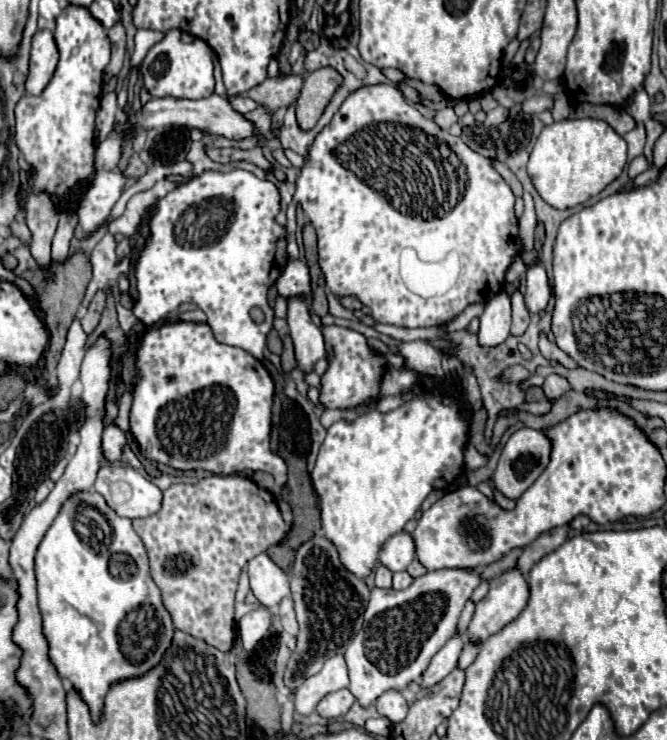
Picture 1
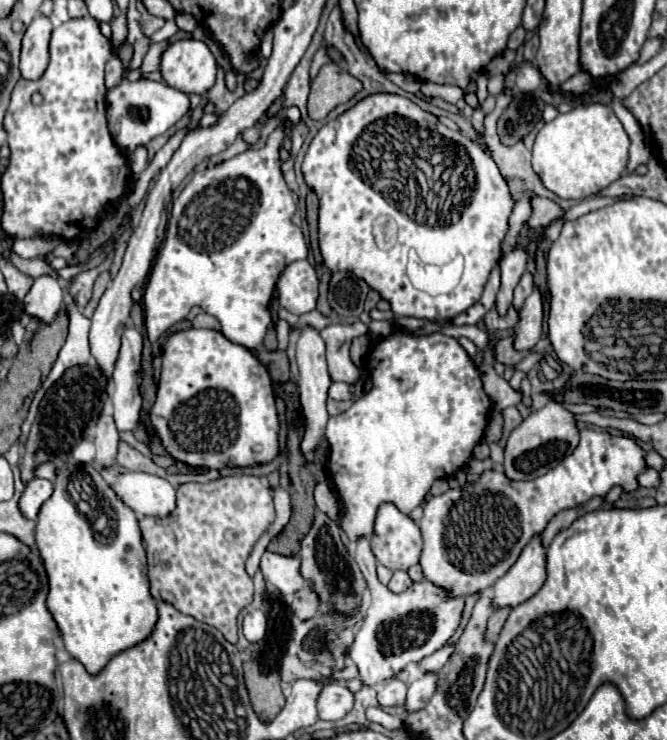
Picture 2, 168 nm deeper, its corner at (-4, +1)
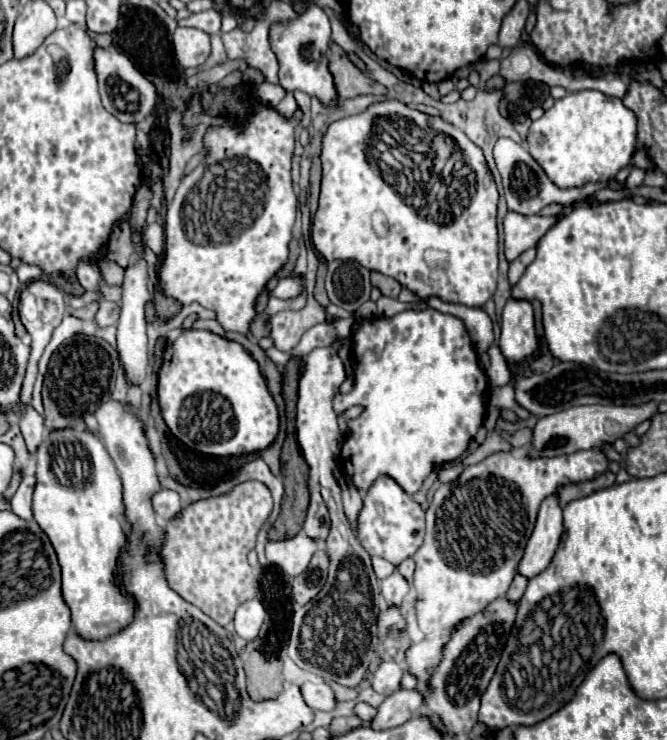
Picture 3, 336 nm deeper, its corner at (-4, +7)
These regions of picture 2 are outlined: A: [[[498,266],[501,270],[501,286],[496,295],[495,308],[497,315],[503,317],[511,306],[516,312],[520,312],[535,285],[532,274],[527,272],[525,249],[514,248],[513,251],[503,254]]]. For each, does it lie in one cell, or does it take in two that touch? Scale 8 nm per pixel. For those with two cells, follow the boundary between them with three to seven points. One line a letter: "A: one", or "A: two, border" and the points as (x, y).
A: two, border (526, 272), (521, 275), (513, 289), (513, 305)

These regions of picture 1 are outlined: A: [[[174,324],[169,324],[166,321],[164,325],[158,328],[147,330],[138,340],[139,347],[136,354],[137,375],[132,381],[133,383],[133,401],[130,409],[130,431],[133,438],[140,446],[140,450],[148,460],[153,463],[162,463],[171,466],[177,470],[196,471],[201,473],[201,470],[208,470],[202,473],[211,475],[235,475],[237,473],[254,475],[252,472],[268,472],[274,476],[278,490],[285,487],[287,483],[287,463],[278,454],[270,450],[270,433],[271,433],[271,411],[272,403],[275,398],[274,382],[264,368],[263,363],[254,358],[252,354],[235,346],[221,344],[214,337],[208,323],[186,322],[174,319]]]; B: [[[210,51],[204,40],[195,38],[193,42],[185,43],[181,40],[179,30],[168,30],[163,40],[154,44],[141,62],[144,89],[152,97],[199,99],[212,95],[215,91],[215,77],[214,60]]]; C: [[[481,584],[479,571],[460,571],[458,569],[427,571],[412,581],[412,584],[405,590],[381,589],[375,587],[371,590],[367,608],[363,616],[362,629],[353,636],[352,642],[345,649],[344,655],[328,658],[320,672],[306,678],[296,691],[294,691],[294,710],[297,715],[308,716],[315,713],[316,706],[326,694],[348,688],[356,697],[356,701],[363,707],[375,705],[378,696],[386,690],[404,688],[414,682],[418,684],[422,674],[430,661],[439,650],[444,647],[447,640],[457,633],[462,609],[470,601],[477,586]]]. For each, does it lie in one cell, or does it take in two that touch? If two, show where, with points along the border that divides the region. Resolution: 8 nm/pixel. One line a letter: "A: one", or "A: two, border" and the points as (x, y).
A: one
B: one
C: two, border (343, 655), (348, 672), (348, 686)

